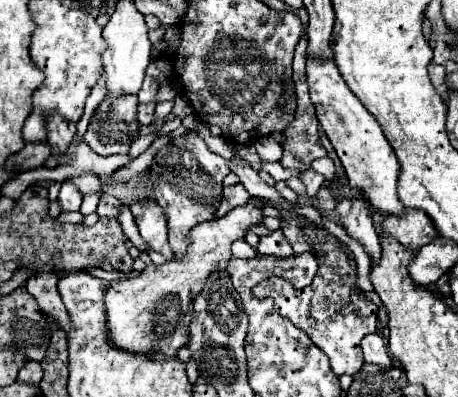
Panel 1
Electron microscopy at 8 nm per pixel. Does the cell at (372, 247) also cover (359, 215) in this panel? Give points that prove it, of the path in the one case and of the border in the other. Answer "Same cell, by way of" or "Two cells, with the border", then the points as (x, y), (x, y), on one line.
Same cell, by way of (365, 231)

